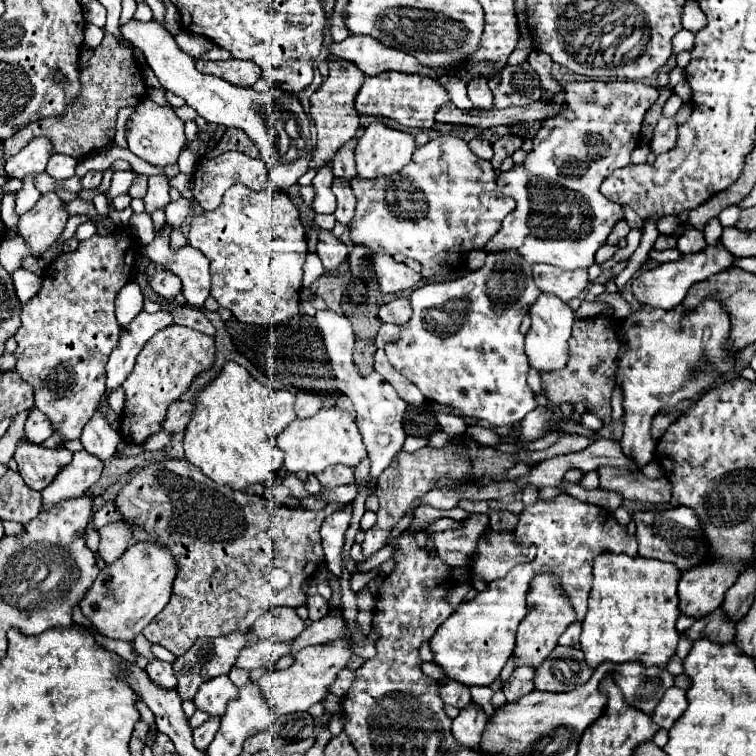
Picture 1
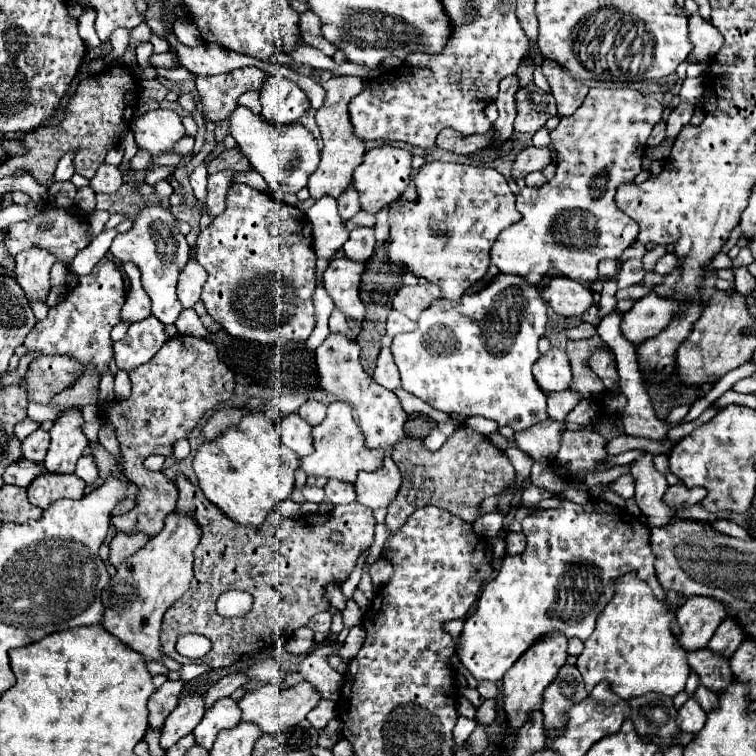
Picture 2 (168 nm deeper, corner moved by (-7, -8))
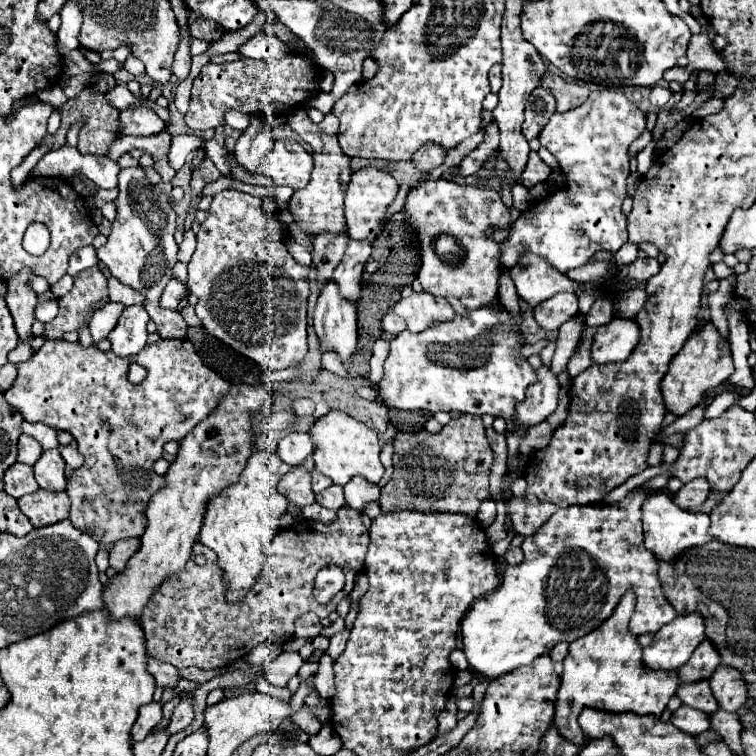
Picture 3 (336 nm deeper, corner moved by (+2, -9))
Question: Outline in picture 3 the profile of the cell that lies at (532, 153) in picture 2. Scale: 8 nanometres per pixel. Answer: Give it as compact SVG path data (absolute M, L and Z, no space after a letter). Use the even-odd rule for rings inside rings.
M532 151L532 153L530 153L530 159L528 159L528 163L526 163L526 169L524 169L522 175L520 175L520 183L522 183L524 187L532 187L532 185L536 185L536 183L546 181L548 175L550 175L550 167L540 159L540 155L538 155L536 151Z

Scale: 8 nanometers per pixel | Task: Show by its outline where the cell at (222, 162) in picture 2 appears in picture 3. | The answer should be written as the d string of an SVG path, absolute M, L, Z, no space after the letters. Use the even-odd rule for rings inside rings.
M204 159L198 167L192 169L192 181L190 181L190 189L194 195L200 195L204 185L222 177L222 173L218 171L218 167L214 167L214 163L210 159Z

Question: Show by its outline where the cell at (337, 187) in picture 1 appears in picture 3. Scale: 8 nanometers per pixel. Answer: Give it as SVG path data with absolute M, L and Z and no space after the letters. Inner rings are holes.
M352 239L348 243L348 249L344 253L344 259L340 261L340 265L334 269L332 279L340 285L340 293L342 297L350 299L352 303L356 303L360 299L360 283L362 283L362 271L364 265L368 263L372 253L372 245L366 241L356 241Z

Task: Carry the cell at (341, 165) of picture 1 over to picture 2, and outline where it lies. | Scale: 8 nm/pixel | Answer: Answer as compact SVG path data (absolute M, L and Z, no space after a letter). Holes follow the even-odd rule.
M353 186L345 194L341 194L341 198L337 200L337 208L339 208L339 216L341 216L343 222L349 222L361 210L359 196L357 196Z

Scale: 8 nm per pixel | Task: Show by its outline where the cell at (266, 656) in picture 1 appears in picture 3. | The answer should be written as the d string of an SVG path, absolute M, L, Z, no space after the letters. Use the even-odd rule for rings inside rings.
M186 697L186 699L182 699L182 703L174 709L174 713L172 713L170 723L168 723L166 729L174 735L174 733L186 729L192 721L194 721L194 705L192 705L192 697Z

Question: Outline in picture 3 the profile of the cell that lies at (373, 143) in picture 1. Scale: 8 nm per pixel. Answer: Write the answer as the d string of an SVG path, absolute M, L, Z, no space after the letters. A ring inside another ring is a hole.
M362 167L354 171L346 187L346 219L348 219L350 239L374 241L376 235L380 233L384 213L388 205L394 201L396 193L398 193L398 183L388 171L382 171L376 167Z

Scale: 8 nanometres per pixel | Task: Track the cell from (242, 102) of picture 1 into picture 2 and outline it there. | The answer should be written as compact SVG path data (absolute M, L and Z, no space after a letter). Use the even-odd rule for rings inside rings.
M243 106L235 108L235 112L229 116L229 122L229 134L237 140L243 154L249 158L251 166L269 182L273 192L279 190L297 194L301 188L307 186L311 172L315 172L319 166L319 146L305 126L295 122L291 126L277 130L273 126L267 126L267 122L263 122L259 114L253 114Z

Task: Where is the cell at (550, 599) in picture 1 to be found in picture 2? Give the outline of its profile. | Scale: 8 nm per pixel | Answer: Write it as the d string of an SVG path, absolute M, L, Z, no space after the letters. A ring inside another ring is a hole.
M555 634L555 638L547 638L547 642L535 642L535 646L531 646L531 650L527 650L527 654L523 654L523 658L519 658L519 662L511 666L511 670L507 670L501 684L503 694L501 708L505 712L507 724L513 730L519 730L535 710L541 710L543 690L557 678L557 672L565 664L565 658L567 658L567 638L563 638L563 634Z

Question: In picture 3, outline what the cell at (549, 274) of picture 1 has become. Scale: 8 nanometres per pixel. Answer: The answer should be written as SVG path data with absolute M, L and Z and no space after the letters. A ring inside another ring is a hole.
M556 293L534 307L534 317L538 325L546 331L558 329L576 313L578 313L578 297L574 293Z

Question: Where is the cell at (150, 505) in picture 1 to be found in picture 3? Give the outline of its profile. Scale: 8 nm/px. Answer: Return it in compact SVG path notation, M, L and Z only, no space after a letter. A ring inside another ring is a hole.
M344 505L338 509L338 517L332 523L308 523L308 529L304 531L280 529L266 549L268 561L254 587L250 587L246 599L232 605L226 603L226 581L222 581L222 569L218 567L214 551L196 541L186 567L152 595L140 617L148 655L172 663L178 669L190 665L200 669L218 669L230 661L246 657L250 649L264 641L290 641L294 621L306 611L314 611L318 617L328 617L336 609L338 601L352 591L356 575L364 569L370 535L360 517L360 511ZM328 565L344 569L346 587L328 605L322 605L314 597L314 579L318 571Z

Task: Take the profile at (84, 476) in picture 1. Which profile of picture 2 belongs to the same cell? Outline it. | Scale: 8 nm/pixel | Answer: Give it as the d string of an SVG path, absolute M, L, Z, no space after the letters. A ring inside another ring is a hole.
M81 456L77 460L75 474L79 478L83 478L87 484L93 484L99 478L99 472L97 472L97 466L95 466L95 458L93 456Z

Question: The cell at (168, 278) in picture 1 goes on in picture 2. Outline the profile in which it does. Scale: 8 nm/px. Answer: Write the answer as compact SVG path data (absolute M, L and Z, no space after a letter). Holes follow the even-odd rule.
M149 202L135 218L133 228L125 234L115 236L109 252L119 262L133 262L139 268L141 284L151 298L151 314L163 324L173 324L183 310L175 286L179 272L185 268L189 260L189 244L185 236L179 232L177 218L171 214L169 206L163 202Z

